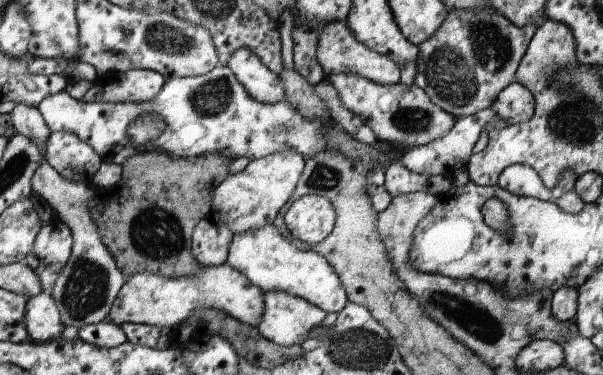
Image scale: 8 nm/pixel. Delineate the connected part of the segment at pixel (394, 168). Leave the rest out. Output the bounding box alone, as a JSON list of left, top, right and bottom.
[385,158,428,197]

